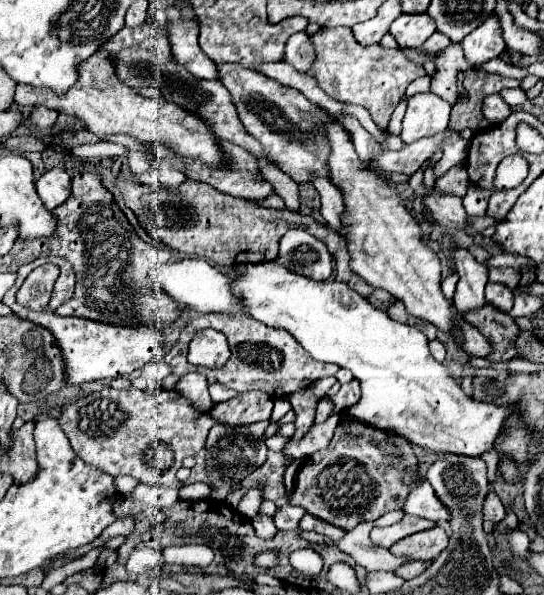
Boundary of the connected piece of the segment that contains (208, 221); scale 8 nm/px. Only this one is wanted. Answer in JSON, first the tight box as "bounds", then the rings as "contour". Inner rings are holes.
{"bounds":[117,180,373,296],"contour":[[[119,180],[117,188],[123,194],[125,206],[135,212],[141,228],[147,230],[151,238],[167,244],[173,250],[207,258],[221,268],[231,268],[241,262],[269,262],[277,258],[279,240],[283,238],[283,234],[289,228],[303,228],[315,238],[319,238],[333,254],[337,282],[347,282],[347,286],[351,286],[361,296],[369,296],[373,292],[373,286],[369,286],[365,280],[361,280],[349,270],[349,252],[345,238],[341,238],[341,234],[333,232],[331,228],[315,222],[311,216],[289,210],[263,208],[253,202],[223,194],[211,188],[209,184],[193,180],[187,180],[177,188],[159,188]]]}

